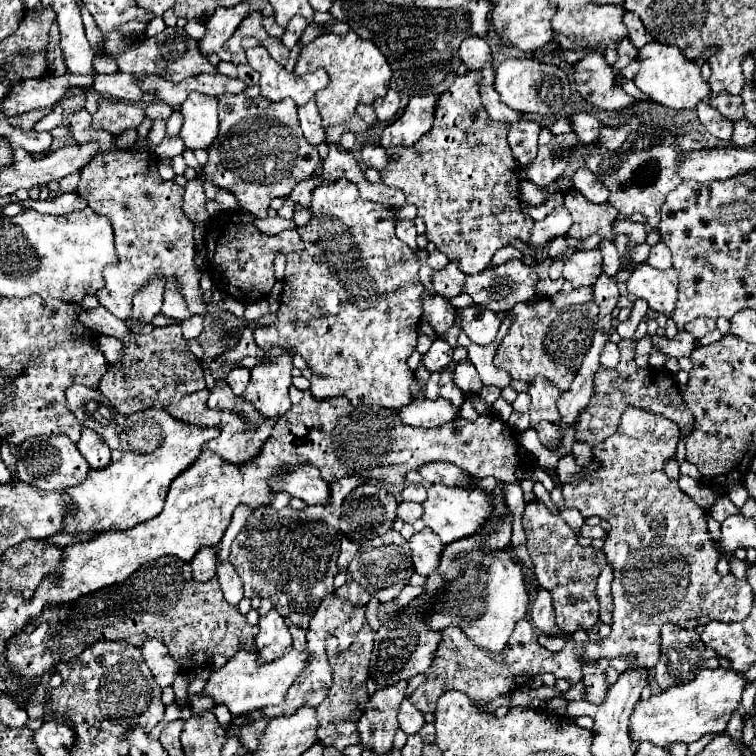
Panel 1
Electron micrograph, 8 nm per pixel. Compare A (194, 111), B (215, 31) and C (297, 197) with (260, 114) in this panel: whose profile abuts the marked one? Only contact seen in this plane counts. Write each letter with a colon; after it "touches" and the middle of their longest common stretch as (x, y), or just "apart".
A: touches (218, 124)
B: apart
C: touches (308, 177)

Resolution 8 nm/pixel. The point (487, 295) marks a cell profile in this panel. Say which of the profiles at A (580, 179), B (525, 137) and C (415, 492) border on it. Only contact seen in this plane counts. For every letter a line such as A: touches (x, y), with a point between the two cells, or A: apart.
A: apart
B: apart
C: apart

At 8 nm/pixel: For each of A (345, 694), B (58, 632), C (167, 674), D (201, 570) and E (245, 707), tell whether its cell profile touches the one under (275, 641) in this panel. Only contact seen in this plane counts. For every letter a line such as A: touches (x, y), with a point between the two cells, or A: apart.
A: apart
B: touches (255, 636)
C: apart
D: apart
E: touches (269, 661)

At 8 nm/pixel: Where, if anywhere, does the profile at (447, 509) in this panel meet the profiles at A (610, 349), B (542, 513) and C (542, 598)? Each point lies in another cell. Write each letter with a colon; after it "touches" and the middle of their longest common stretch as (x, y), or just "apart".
A: apart
B: apart
C: apart

